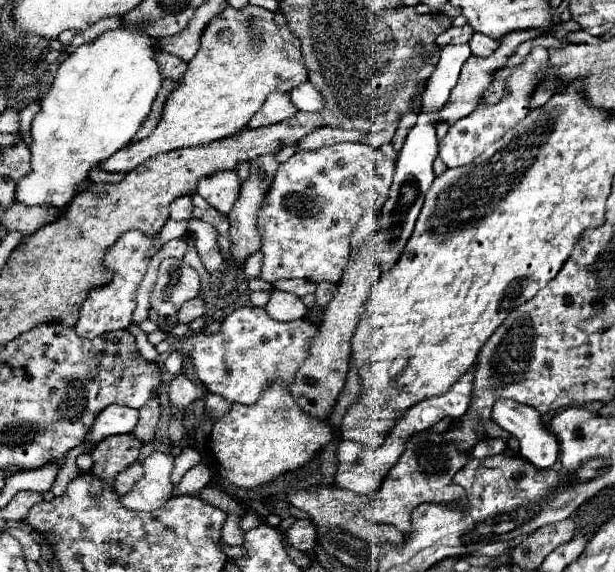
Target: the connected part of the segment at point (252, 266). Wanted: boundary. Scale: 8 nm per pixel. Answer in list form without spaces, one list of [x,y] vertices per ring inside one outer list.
[[[255,251],[255,255],[249,255],[249,259],[243,263],[243,271],[245,271],[245,277],[259,277],[261,273],[261,259],[263,259],[263,253],[261,251]]]

